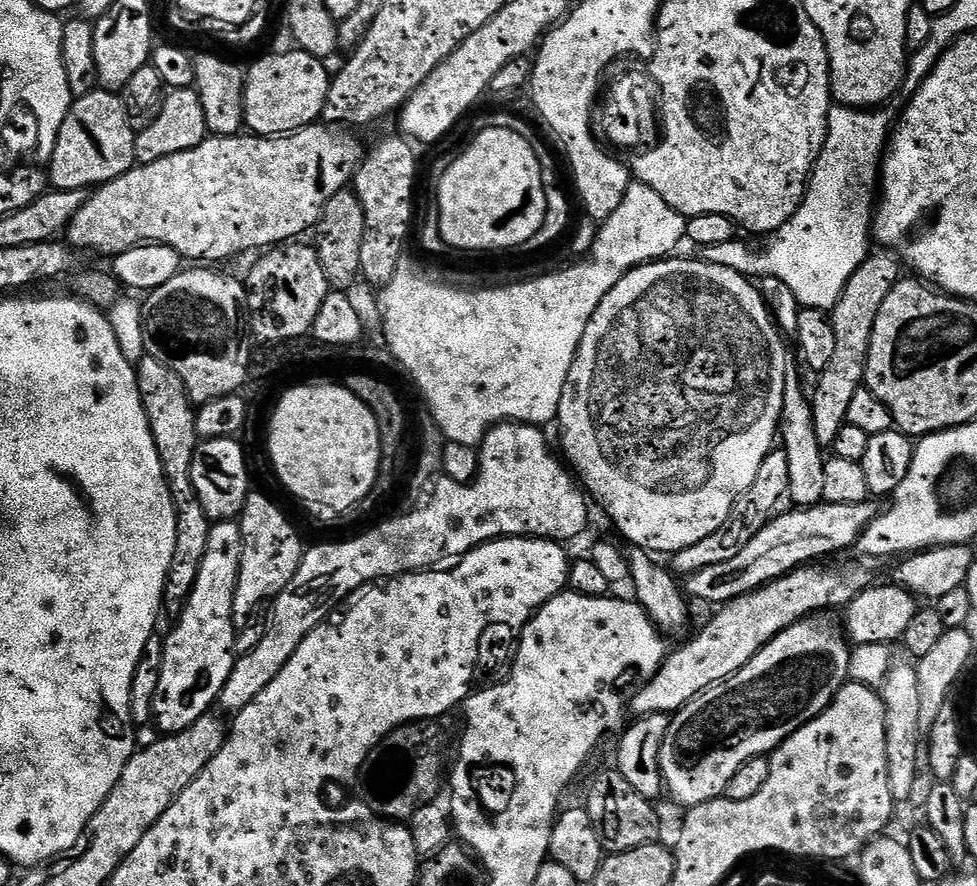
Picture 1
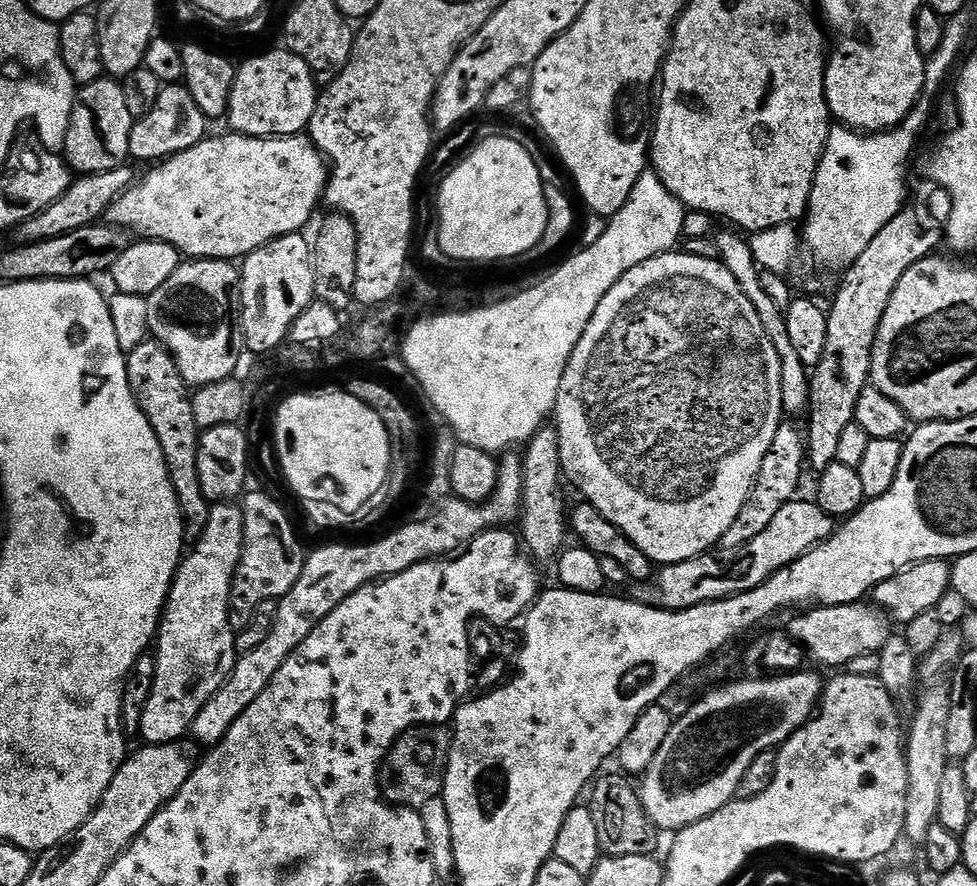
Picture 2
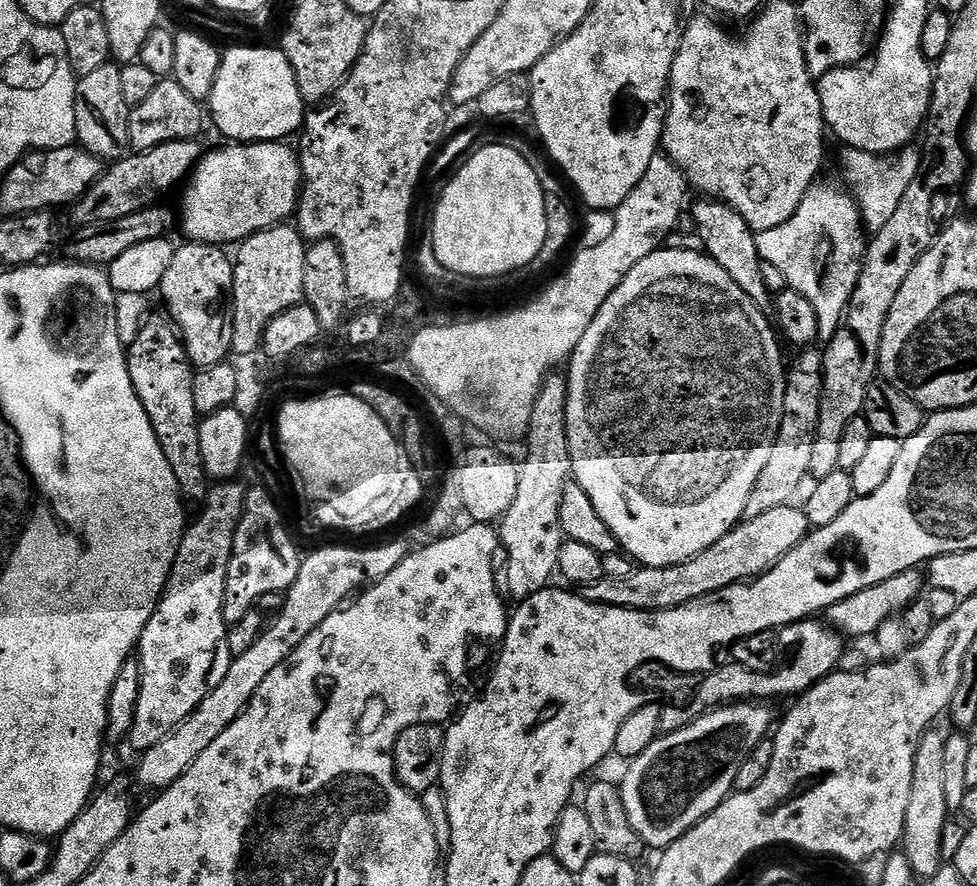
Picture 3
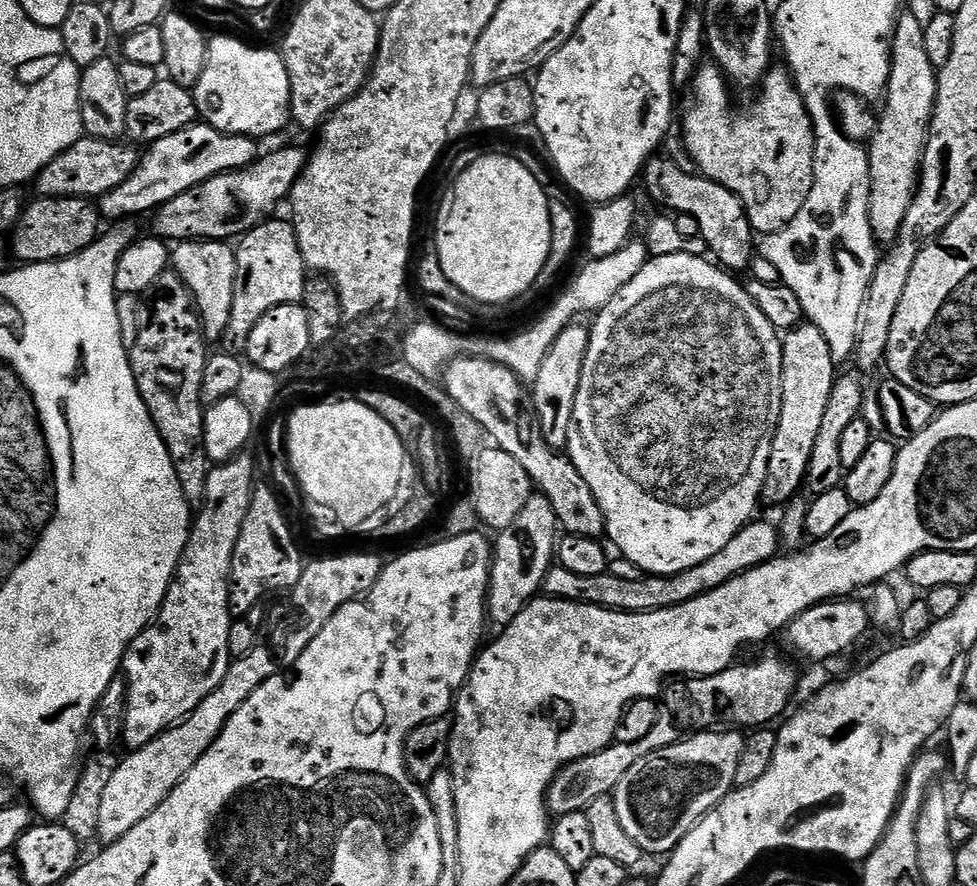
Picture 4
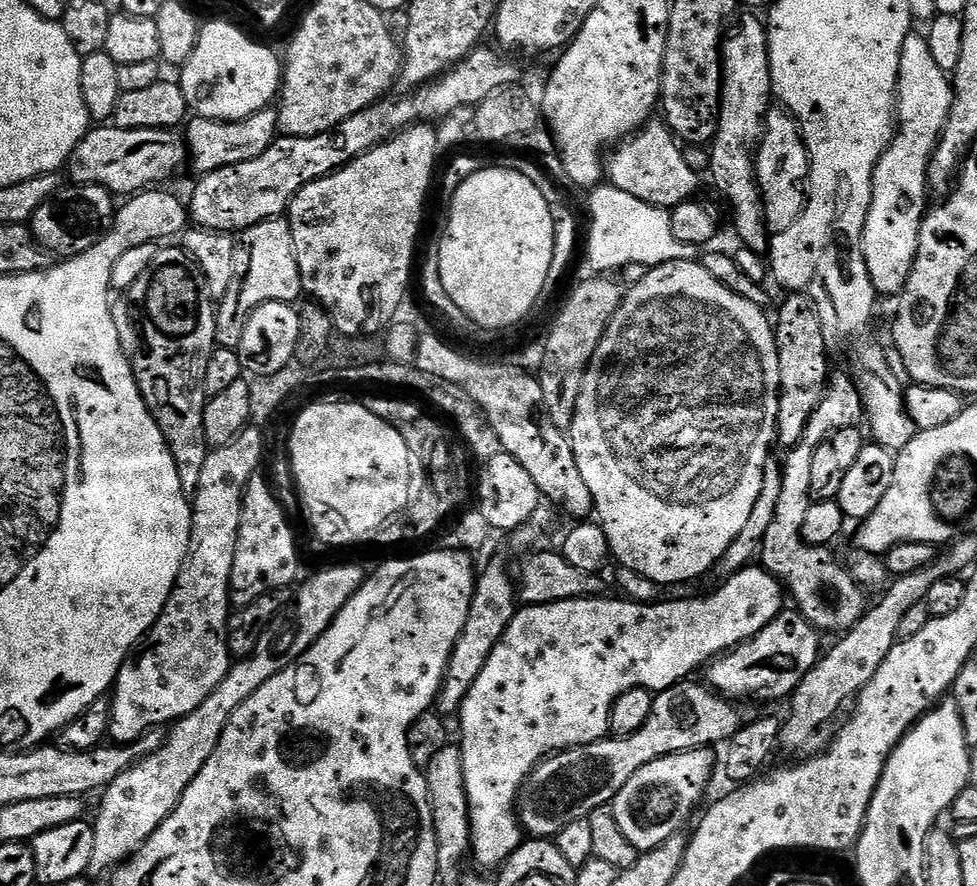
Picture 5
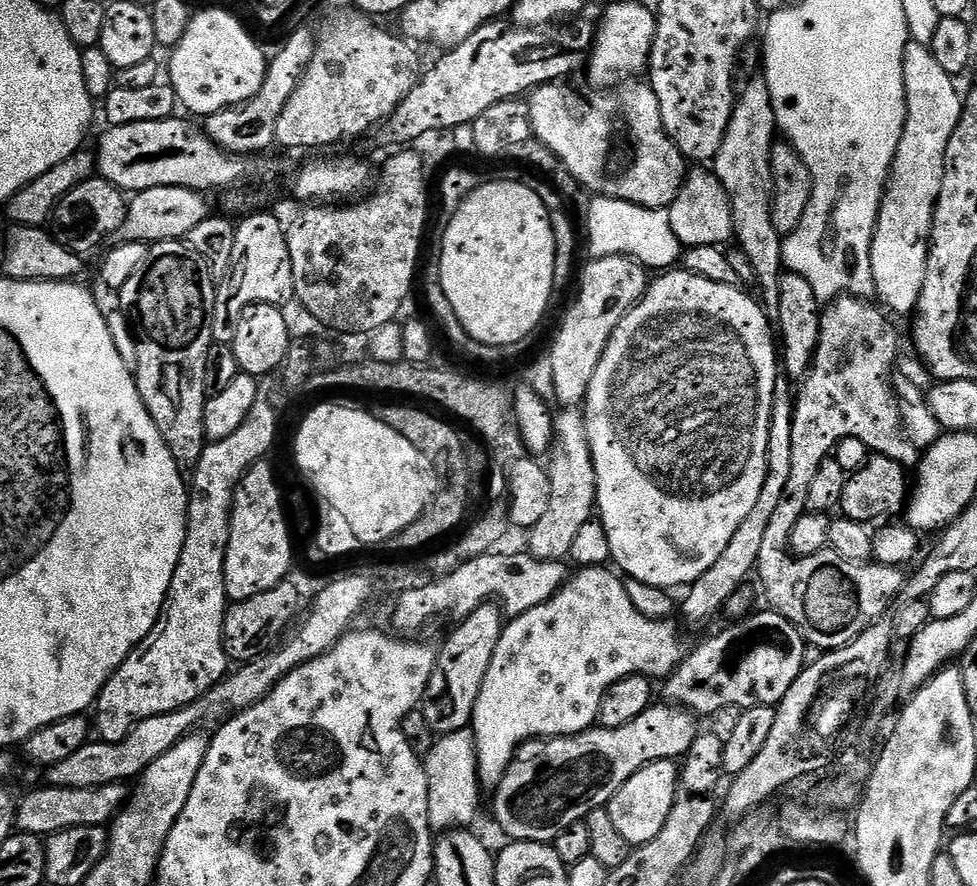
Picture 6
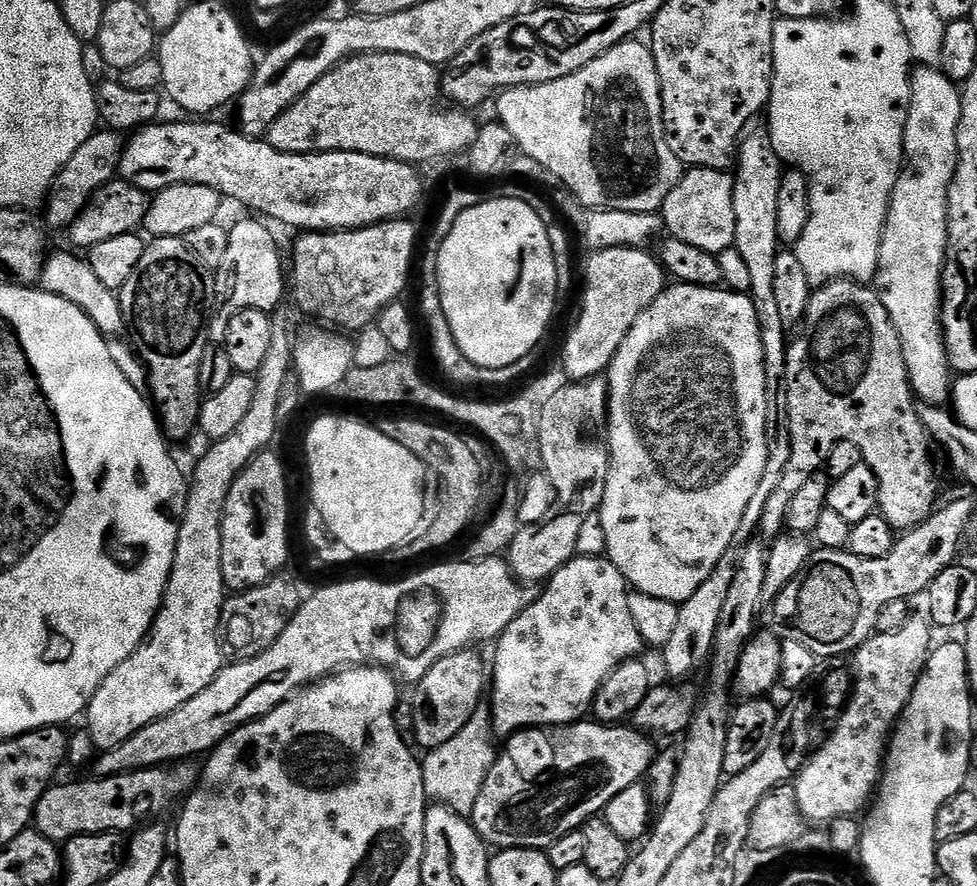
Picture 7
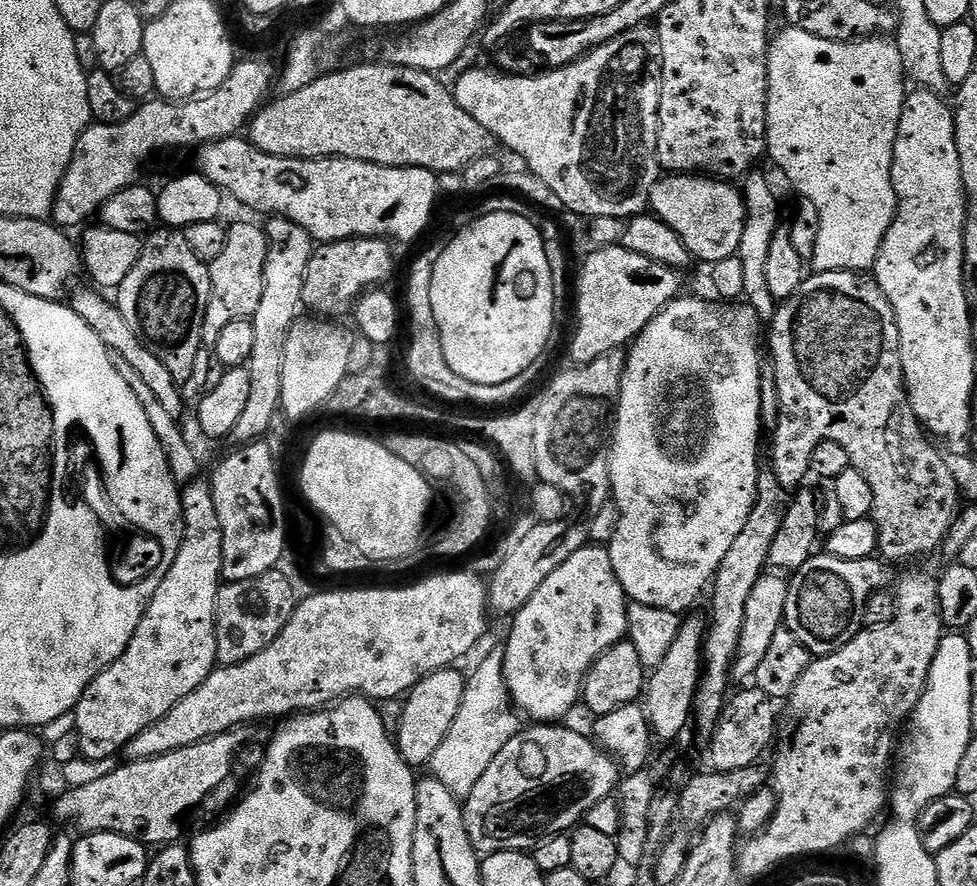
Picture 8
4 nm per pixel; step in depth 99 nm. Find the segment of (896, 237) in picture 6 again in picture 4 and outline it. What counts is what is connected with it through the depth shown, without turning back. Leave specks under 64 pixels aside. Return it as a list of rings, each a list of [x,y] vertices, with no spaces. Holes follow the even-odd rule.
[[[908,14],[901,15],[896,25],[896,39],[892,41],[892,69],[883,101],[884,113],[872,132],[872,141],[866,144],[870,162],[868,221],[873,236],[884,246],[895,240],[902,218],[906,218],[906,210],[910,210],[910,202],[916,193],[916,181],[936,101],[937,75],[930,58],[926,58],[922,20]]]

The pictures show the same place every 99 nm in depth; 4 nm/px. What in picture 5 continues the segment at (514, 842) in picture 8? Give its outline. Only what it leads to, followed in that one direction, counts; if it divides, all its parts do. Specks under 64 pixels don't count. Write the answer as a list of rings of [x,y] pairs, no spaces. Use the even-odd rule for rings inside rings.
[[[696,678],[680,680],[674,686],[655,693],[652,697],[650,718],[646,718],[646,726],[629,736],[605,738],[577,748],[568,748],[557,752],[540,761],[535,770],[529,774],[516,798],[515,810],[523,831],[532,838],[554,838],[570,822],[578,822],[587,818],[591,812],[611,805],[612,799],[646,766],[646,762],[654,762],[663,756],[678,754],[695,748],[712,748],[716,744],[723,745],[731,740],[734,734],[746,723],[746,716],[740,713],[741,705],[737,701],[721,696],[715,688],[709,688],[707,683],[696,681]]]

